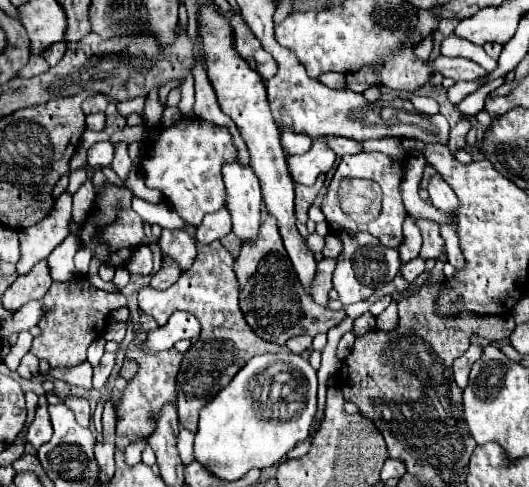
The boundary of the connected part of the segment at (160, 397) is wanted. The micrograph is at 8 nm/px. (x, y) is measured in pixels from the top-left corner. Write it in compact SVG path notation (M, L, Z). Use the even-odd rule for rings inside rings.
M138 333L134 341L128 345L126 359L138 363L136 375L128 381L124 395L120 403L116 405L116 435L126 437L130 443L136 443L140 439L148 439L154 431L154 417L152 411L160 411L166 403L176 403L176 375L180 371L182 353L172 349L166 349L162 353L146 353L144 351L146 333Z

